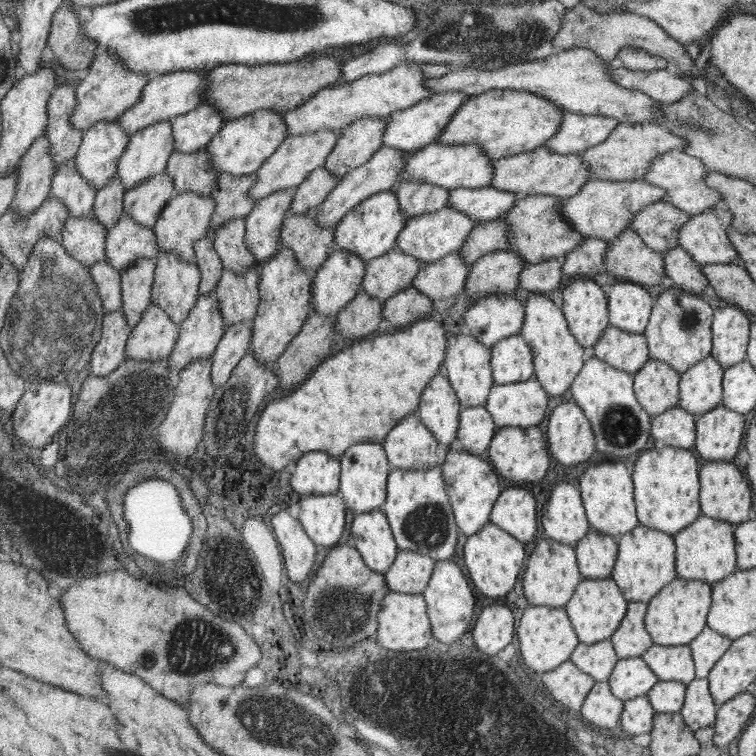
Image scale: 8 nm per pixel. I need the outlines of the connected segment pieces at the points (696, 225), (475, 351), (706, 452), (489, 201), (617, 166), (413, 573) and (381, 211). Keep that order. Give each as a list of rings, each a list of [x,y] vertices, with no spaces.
[[[723,205],[709,208],[706,212],[695,214],[679,230],[679,246],[692,255],[692,258],[701,265],[739,263],[739,254],[731,245],[729,229],[733,214]]]
[[[459,334],[456,340],[452,342],[450,350],[447,352],[447,358],[443,363],[443,370],[447,378],[451,379],[452,386],[459,394],[460,402],[463,406],[478,407],[486,406],[487,398],[494,388],[492,376],[494,372],[490,370],[490,350],[483,346],[475,336]]]
[[[722,405],[700,415],[694,449],[702,460],[731,462],[742,444],[744,418]]]
[[[494,187],[480,189],[450,189],[446,207],[458,209],[476,220],[491,221],[503,218],[521,196]]]
[[[618,123],[614,132],[600,145],[582,152],[583,159],[591,168],[592,178],[607,181],[640,180],[656,157],[675,149],[684,150],[688,141],[660,124]]]
[[[400,550],[385,577],[392,592],[420,594],[431,580],[432,568],[435,568],[434,560],[428,555]]]
[[[383,191],[356,205],[335,228],[335,244],[337,248],[350,251],[360,256],[364,262],[382,257],[383,254],[396,248],[399,234],[410,220],[399,205],[399,197],[394,191]]]

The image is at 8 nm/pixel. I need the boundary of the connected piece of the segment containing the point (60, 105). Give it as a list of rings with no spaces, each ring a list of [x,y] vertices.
[[[71,82],[69,85],[58,86],[47,102],[46,136],[51,142],[51,155],[55,159],[56,172],[66,160],[79,152],[79,146],[83,142],[84,132],[71,123],[72,113],[78,104],[75,93],[77,85],[78,82]]]

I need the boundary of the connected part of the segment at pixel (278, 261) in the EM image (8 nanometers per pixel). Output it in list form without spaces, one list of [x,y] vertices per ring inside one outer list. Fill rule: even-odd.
[[[280,247],[278,252],[260,265],[259,293],[262,300],[259,302],[258,313],[252,320],[253,339],[251,343],[252,356],[259,360],[261,365],[273,364],[287,350],[292,340],[301,332],[307,318],[313,311],[313,285],[315,275],[306,274],[299,265],[295,251],[288,247]]]

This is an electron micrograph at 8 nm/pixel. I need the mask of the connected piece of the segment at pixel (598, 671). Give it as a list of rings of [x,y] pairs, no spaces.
[[[611,639],[591,645],[580,643],[569,658],[580,670],[600,681],[608,680],[619,659]]]

